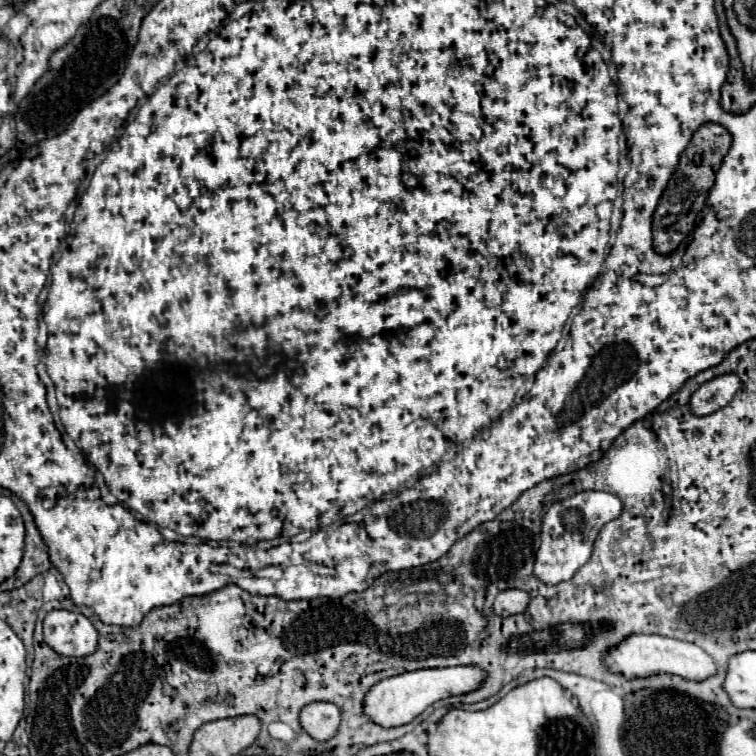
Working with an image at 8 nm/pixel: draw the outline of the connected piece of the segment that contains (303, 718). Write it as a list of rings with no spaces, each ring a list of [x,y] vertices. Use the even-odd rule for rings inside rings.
[[[311,702],[301,708],[299,722],[301,728],[313,738],[313,740],[329,740],[335,736],[335,730],[339,728],[341,712],[331,702]]]

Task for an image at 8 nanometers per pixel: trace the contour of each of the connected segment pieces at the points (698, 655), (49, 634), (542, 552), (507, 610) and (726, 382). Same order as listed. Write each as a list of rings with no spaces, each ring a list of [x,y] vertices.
[[[633,634],[625,642],[621,642],[615,650],[609,652],[607,666],[611,666],[611,670],[621,672],[629,678],[669,672],[669,674],[679,674],[683,678],[691,678],[691,680],[703,680],[703,678],[715,674],[715,664],[711,660],[711,656],[705,654],[699,646],[683,642],[683,640],[675,640],[675,638],[657,636],[657,634],[653,634],[653,636]]]
[[[51,610],[43,620],[45,642],[61,656],[87,656],[97,648],[97,630],[81,612]]]
[[[579,492],[563,502],[555,502],[543,516],[541,526],[541,548],[535,556],[535,576],[545,584],[567,582],[575,572],[591,560],[599,530],[619,518],[623,502],[609,492]]]
[[[503,590],[495,598],[493,610],[495,610],[495,614],[507,618],[507,616],[525,612],[527,604],[529,604],[529,594],[527,592],[523,592],[523,590]]]
[[[725,374],[719,378],[713,378],[711,382],[705,382],[689,402],[689,408],[695,416],[707,416],[719,408],[723,408],[735,392],[739,390],[739,378],[735,374]]]

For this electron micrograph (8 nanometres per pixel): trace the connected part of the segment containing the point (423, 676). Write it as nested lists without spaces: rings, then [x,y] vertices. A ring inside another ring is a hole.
[[[475,666],[427,668],[427,670],[397,674],[393,678],[381,680],[369,688],[369,692],[365,694],[365,700],[363,700],[363,714],[383,728],[403,726],[403,724],[409,724],[415,716],[419,716],[433,702],[475,690],[483,682],[483,678],[485,678],[485,672]]]

